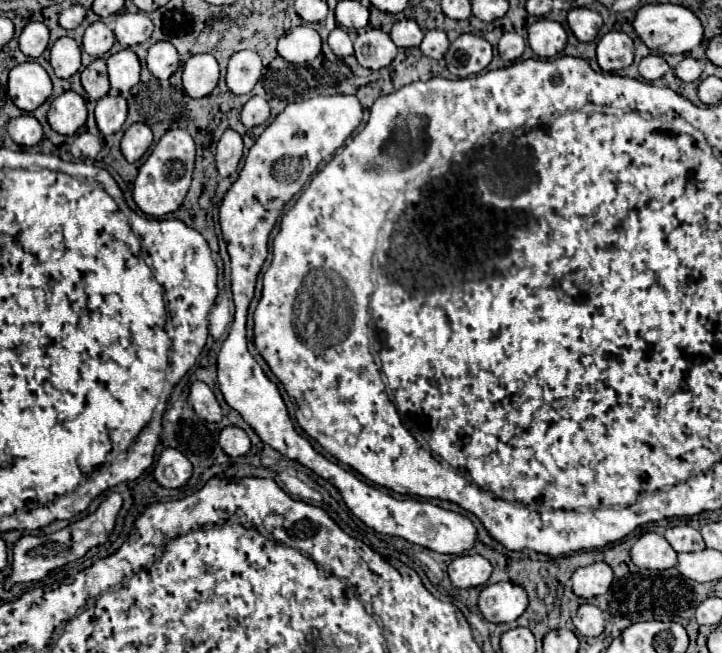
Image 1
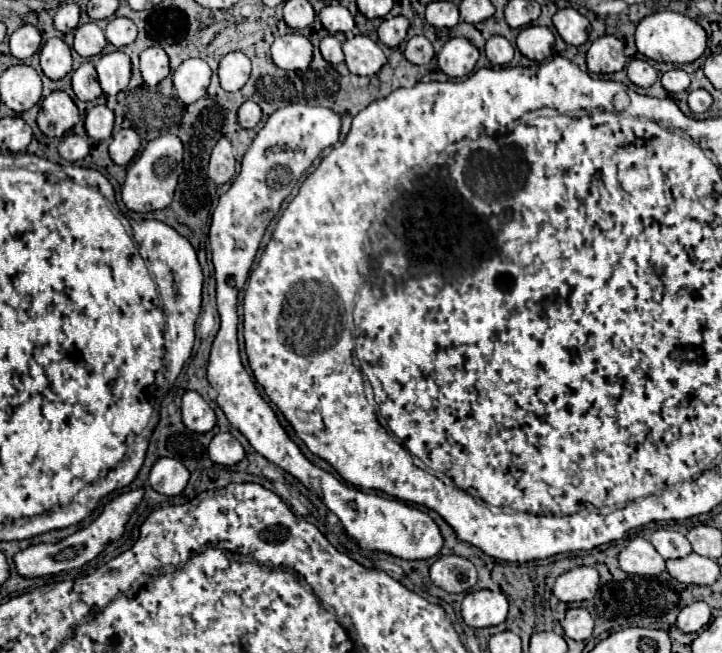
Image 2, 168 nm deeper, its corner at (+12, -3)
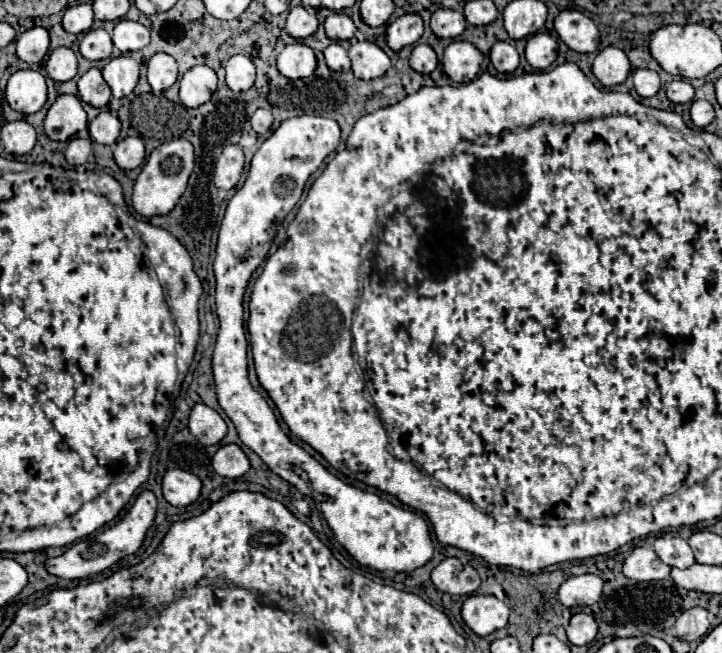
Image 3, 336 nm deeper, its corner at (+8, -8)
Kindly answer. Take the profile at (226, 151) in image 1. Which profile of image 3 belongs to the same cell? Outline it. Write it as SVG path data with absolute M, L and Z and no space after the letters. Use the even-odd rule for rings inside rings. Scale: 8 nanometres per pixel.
M230 144L220 154L214 168L214 184L222 190L230 190L238 184L244 170L244 152L240 146Z

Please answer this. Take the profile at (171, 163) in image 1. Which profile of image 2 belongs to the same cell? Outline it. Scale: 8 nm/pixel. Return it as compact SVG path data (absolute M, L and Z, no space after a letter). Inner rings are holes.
M168 133L152 139L126 173L126 181L122 185L124 205L136 213L150 213L168 207L172 203L178 177L182 173L182 153L184 153L182 141L176 135Z

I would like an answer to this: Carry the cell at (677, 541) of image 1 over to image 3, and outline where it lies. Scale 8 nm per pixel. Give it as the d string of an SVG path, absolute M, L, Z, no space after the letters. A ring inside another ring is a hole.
M658 536L652 548L658 554L658 558L668 566L688 568L694 564L692 548L680 536Z

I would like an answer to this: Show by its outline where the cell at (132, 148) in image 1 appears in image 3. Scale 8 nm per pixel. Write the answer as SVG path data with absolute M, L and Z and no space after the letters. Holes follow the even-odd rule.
M124 138L116 144L114 160L122 170L138 168L144 162L144 142L140 138Z

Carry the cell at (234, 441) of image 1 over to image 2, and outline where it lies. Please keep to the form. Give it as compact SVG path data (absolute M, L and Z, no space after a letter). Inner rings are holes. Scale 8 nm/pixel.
M218 433L210 441L208 455L214 463L230 467L230 465L236 465L238 461L244 459L244 449L242 449L240 441L234 439L230 433Z

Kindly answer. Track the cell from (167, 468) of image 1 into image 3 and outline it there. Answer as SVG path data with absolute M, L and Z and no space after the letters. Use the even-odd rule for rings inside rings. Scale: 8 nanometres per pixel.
M174 468L174 470L166 472L164 482L162 482L162 490L164 490L164 498L172 506L188 506L198 500L200 490L202 490L202 482L192 472Z

